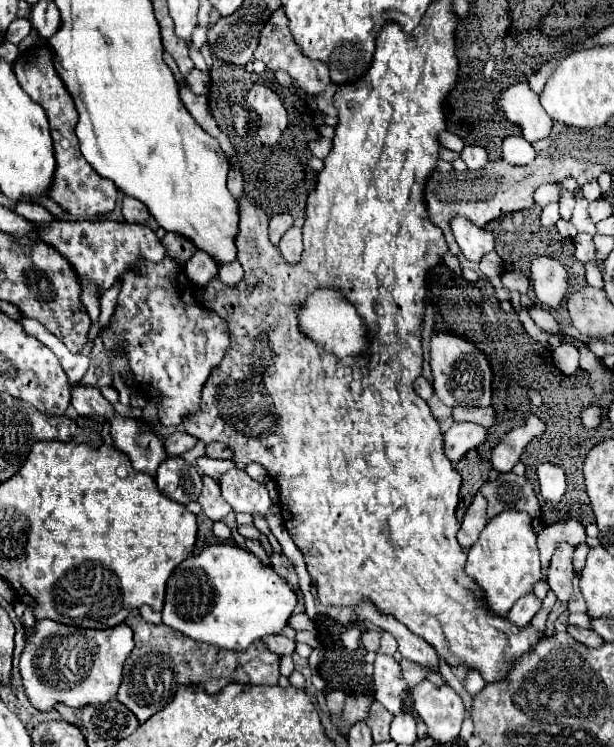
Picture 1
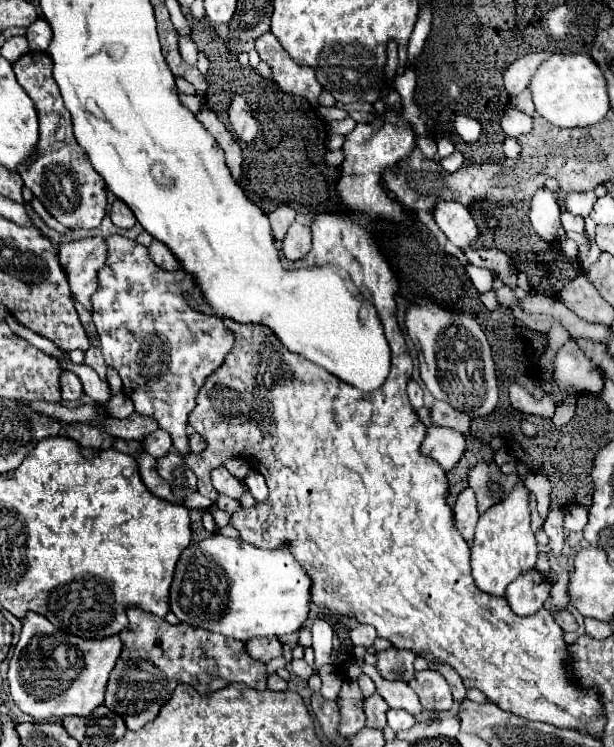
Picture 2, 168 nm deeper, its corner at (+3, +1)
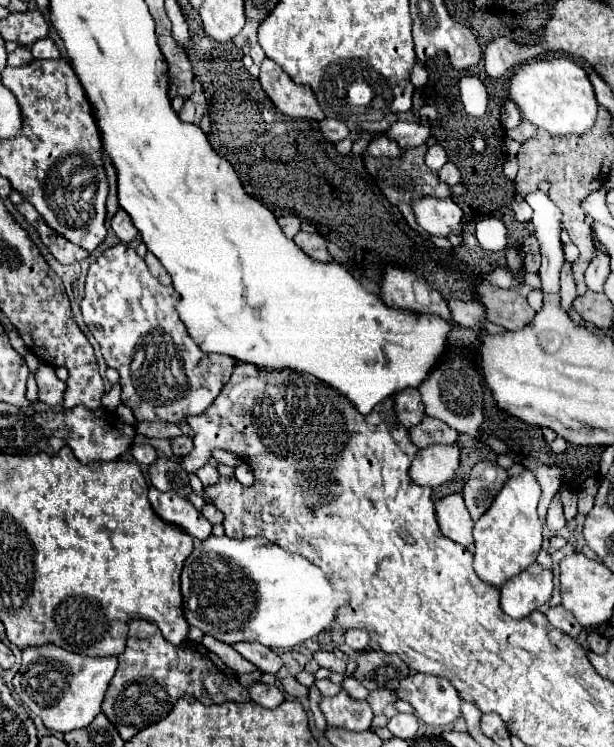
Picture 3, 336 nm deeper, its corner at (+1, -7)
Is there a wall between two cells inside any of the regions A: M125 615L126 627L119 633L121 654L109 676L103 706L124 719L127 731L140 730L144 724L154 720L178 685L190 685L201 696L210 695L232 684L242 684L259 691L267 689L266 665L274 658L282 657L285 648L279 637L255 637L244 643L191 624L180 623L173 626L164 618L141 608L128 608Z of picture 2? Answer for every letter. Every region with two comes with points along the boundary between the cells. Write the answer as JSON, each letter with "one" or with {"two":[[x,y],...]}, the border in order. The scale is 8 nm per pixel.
{"A":{"two":[[245,643],[245,650],[265,665]]}}

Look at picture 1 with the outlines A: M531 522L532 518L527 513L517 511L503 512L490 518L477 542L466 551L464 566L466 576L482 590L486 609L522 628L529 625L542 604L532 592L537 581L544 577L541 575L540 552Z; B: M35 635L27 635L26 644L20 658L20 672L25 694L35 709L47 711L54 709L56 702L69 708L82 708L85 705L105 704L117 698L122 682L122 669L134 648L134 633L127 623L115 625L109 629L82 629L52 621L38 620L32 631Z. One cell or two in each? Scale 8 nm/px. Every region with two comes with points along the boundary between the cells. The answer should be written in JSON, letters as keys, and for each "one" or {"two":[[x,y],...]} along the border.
{"A":{"two":[[531,592],[522,596],[510,608],[506,616]]},"B":"one"}

